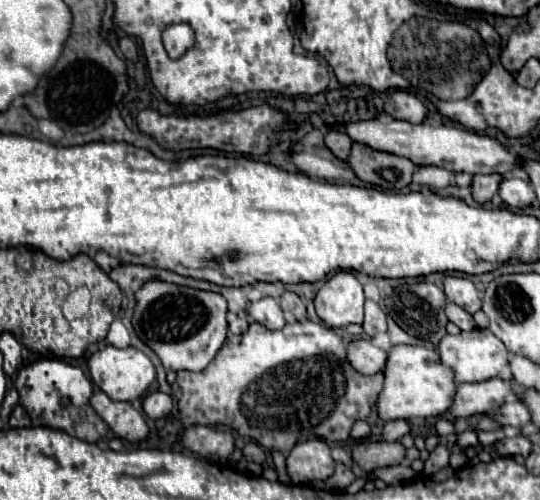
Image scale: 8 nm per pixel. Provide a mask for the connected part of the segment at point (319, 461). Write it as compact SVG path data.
M321 438L299 442L287 456L287 474L293 484L327 480L335 470L329 446Z

